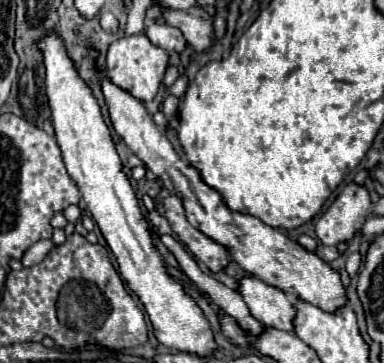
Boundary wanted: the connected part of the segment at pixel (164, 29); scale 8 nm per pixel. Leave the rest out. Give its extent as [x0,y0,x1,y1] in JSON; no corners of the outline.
[146,22,186,52]

